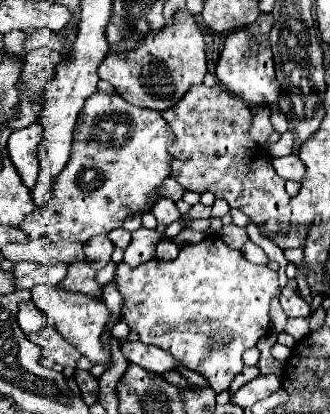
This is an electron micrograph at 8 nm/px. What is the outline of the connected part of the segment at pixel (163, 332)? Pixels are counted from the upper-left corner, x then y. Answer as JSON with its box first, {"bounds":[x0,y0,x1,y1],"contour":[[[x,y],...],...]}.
{"bounds":[113,235,279,393],"contour":[[[207,235],[197,245],[181,247],[179,257],[173,261],[151,259],[135,269],[119,263],[113,281],[125,297],[123,321],[139,333],[139,341],[169,351],[187,369],[201,373],[215,393],[229,389],[235,375],[243,369],[243,351],[255,347],[269,333],[269,303],[279,291],[277,271],[271,271],[267,265],[249,263],[241,251],[225,245],[219,235]]]}

